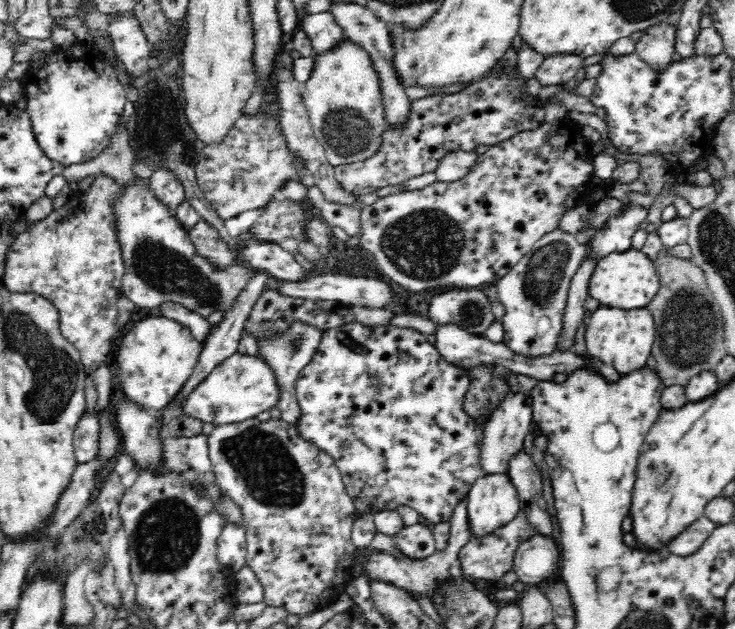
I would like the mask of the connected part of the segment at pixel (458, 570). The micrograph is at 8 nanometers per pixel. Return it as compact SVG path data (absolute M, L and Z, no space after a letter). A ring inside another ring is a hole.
M464 500L459 506L456 506L450 520L450 538L447 545L442 550L437 550L432 556L414 560L404 555L390 553L368 545L367 547L353 548L351 552L352 566L356 565L356 568L360 568L360 574L366 576L369 582L384 582L404 590L404 593L408 593L408 595L426 598L434 604L437 594L444 594L444 590L448 590L448 582L457 581L462 584L462 582L470 581L470 583L473 583L463 573L459 559L460 550L467 545L469 540L468 513Z

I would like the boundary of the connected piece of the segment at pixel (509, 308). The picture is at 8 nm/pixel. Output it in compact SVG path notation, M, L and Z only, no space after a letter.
M557 228L536 241L531 253L497 281L497 298L505 310L502 316L502 342L514 354L524 358L540 358L559 349L570 283L589 250L590 244L582 244L578 238Z

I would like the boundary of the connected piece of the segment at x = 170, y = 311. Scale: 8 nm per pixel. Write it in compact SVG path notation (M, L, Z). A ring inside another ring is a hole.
M168 302L167 305L160 306L160 309L156 312L184 325L202 346L208 342L208 336L214 330L215 324L208 322L205 316L196 311L188 310L182 305Z

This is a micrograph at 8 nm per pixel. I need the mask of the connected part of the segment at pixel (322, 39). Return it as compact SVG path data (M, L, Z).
M330 11L302 15L299 29L302 29L308 35L315 54L331 49L346 38L343 34L343 28L338 26Z

